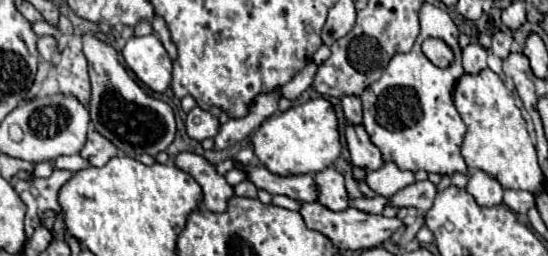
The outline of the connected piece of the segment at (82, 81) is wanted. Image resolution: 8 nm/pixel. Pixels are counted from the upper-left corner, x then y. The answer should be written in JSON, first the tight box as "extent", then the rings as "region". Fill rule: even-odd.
{"extent":[55,47,91,105],"region":[[[69,47],[63,49],[55,69],[57,69],[57,81],[59,81],[61,93],[75,95],[79,97],[81,103],[87,105],[91,99],[91,83],[89,83],[87,59],[83,51],[75,53]]]}

